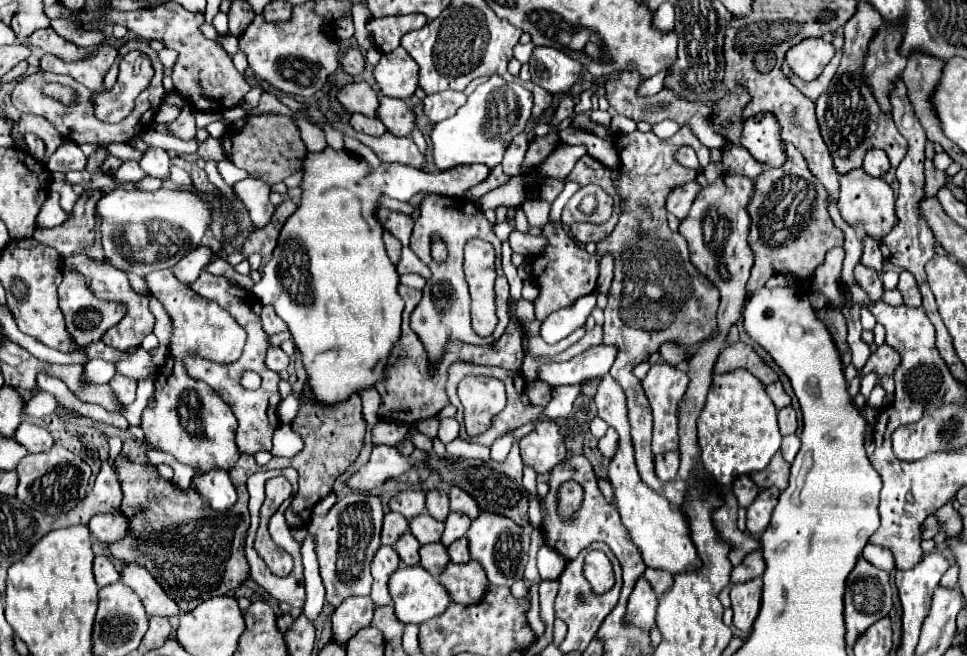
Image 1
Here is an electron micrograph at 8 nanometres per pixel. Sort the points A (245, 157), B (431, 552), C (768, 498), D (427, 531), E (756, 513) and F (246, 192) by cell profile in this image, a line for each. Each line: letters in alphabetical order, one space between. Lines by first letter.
A
B
C E
D
F

